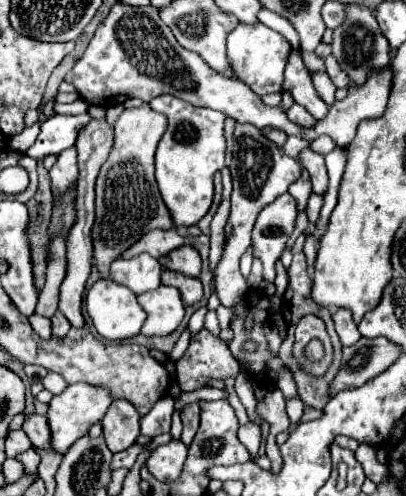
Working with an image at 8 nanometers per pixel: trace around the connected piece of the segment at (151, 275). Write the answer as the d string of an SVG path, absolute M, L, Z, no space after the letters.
M142 253L134 259L116 259L110 267L110 279L126 285L136 295L160 287L160 275L162 265L148 253Z

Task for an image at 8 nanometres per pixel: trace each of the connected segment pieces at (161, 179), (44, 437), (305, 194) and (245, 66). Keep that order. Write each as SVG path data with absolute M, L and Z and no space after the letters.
M174 95L154 97L154 101L150 101L148 105L156 113L166 115L168 119L166 133L162 135L158 149L156 149L156 181L158 181L160 195L176 227L196 225L208 213L212 205L212 197L214 197L212 177L216 171L224 167L224 151L226 151L224 119L226 115L214 109L194 107L188 101L182 101Z
M30 415L30 417L26 417L22 429L26 431L26 435L34 447L50 449L50 427L46 425L46 417Z
M302 169L302 177L290 187L290 195L296 199L296 205L298 205L298 213L304 211L306 207L306 201L310 197L310 191L312 191L312 185L310 185L310 179L308 179L308 173Z
M238 23L226 43L228 51L228 61L234 71L234 77L244 81L256 95L266 95L266 93L278 93L282 89L282 79L284 79L284 67L286 59L290 53L290 43L270 27L258 23L258 25L242 25Z

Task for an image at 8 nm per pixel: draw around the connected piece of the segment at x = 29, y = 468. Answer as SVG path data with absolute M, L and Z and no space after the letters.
M28 449L28 451L20 453L20 455L16 455L16 459L24 465L24 473L34 473L34 475L38 473L40 457L38 457L38 453L34 449Z

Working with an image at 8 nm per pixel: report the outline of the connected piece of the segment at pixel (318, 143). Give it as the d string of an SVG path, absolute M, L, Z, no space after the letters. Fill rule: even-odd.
M322 135L315 139L310 144L310 147L314 152L322 155L327 155L336 147L336 144L334 143L334 141L332 141L332 139L330 139L330 137Z

